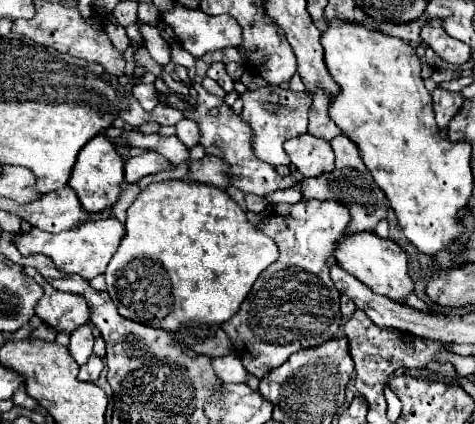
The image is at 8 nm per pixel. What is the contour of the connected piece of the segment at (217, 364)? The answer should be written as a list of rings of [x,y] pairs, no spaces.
[[[233,353],[213,359],[213,369],[225,383],[247,383],[249,379],[249,371]]]

